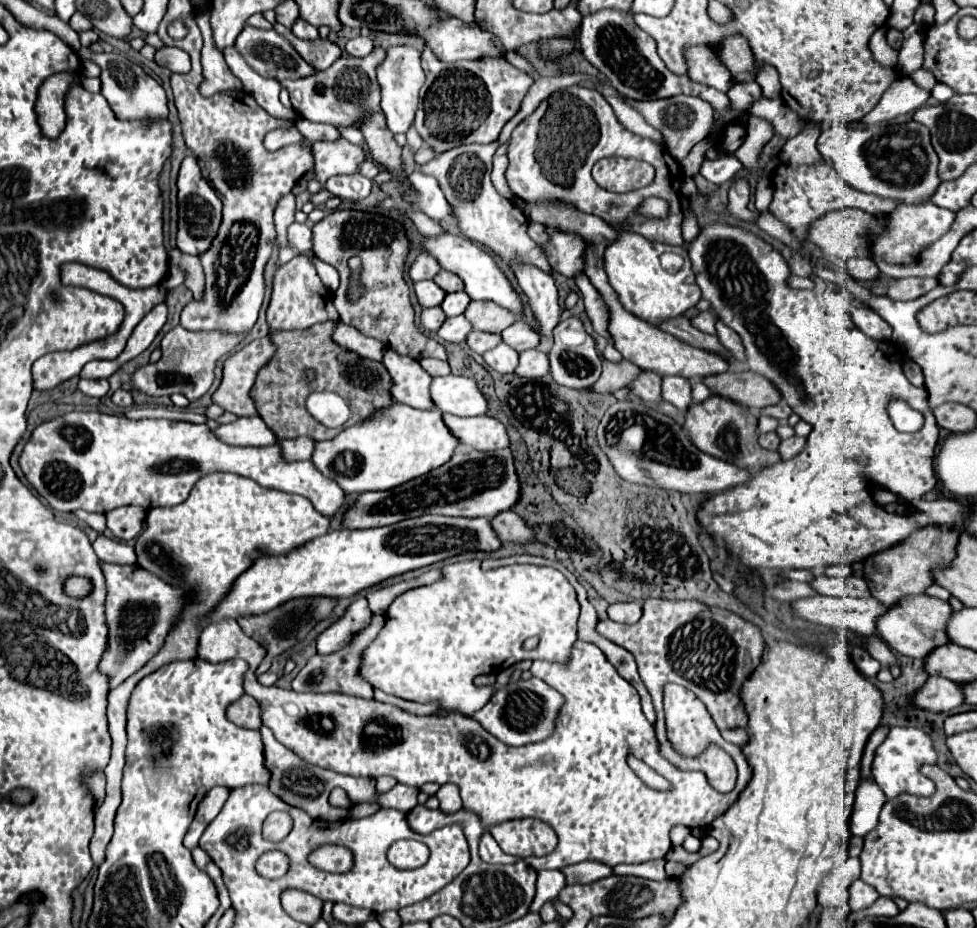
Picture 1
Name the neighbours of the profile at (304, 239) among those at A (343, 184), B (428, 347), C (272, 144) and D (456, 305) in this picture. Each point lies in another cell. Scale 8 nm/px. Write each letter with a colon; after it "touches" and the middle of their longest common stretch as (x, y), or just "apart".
A: apart
B: touches (311, 237)
C: apart
D: apart

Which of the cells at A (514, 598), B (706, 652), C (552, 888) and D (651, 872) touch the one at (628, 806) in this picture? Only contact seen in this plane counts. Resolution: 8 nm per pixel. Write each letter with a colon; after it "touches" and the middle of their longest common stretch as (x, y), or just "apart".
A: touches (556, 662)
B: touches (696, 770)
C: touches (548, 869)
D: touches (638, 862)

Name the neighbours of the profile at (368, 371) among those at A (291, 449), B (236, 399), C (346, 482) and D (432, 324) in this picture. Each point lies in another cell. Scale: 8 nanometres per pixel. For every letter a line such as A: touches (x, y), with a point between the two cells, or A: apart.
A: touches (297, 437)
B: touches (257, 373)
C: touches (354, 424)
D: apart

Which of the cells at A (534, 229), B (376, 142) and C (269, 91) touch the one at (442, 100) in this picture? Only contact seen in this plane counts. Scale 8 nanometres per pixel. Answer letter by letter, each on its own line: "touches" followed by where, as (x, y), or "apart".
A: apart
B: apart
C: apart

